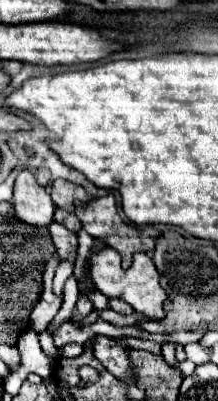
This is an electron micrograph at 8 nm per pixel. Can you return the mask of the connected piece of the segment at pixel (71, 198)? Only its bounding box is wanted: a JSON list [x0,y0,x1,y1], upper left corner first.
[51,181,75,211]

